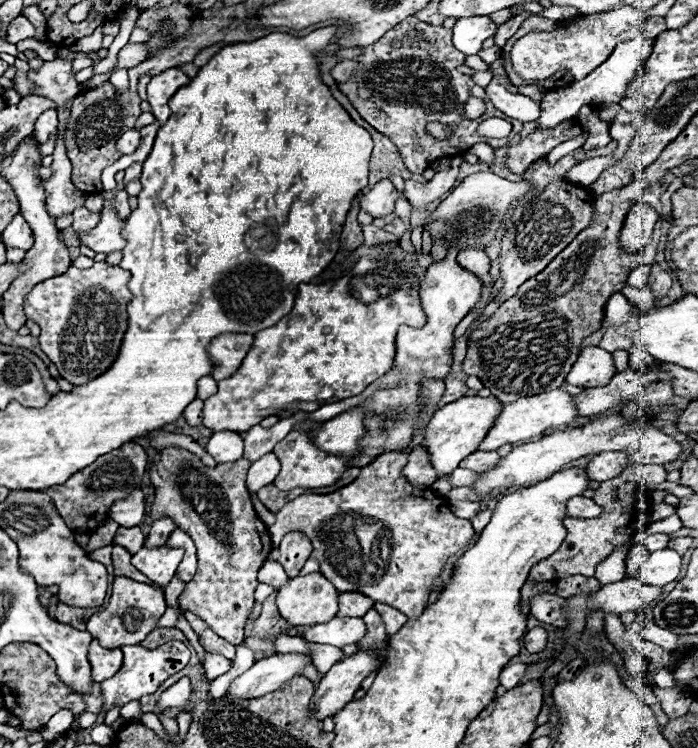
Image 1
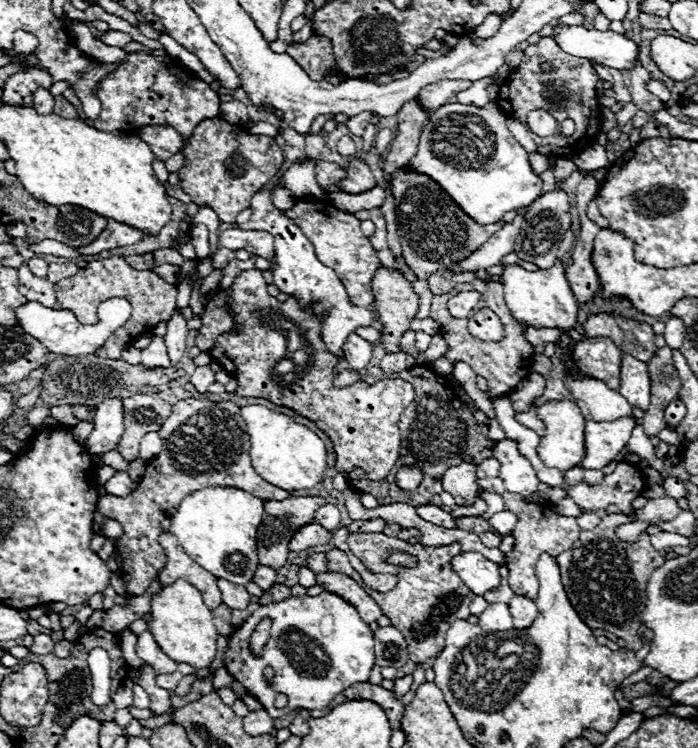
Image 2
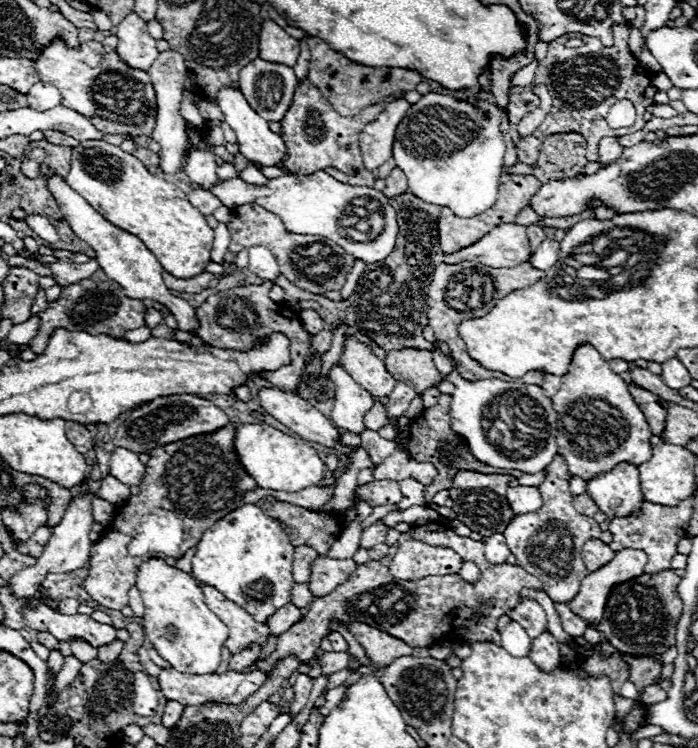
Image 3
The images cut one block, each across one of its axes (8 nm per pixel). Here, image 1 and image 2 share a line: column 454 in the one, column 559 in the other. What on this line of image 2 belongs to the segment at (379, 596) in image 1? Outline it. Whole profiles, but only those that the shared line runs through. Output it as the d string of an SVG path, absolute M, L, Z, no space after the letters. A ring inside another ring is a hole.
M496 476L496 478L478 478L478 486L482 490L496 492L496 494L501 495L504 499L505 509L514 512L518 516L519 520L512 532L513 536L516 536L518 544L516 544L514 552L510 552L508 558L506 558L506 568L510 570L508 584L514 590L514 594L536 600L538 580L536 580L536 574L534 574L534 568L536 568L534 564L536 564L536 560L542 552L548 552L550 556L556 558L560 552L568 550L574 544L574 540L578 540L578 534L582 530L578 528L576 518L558 516L558 514L552 512L552 508L548 504L527 502L525 497L504 490L504 482L502 482L500 476Z

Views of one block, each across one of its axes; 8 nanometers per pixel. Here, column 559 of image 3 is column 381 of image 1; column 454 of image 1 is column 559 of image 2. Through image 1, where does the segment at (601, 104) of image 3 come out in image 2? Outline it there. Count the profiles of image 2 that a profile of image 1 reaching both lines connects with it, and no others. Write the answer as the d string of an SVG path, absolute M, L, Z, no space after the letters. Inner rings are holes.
M546 36L546 38L540 38L540 42L530 44L524 50L522 64L500 86L496 104L506 116L516 118L522 124L526 124L528 112L530 110L538 110L538 108L550 112L556 118L558 124L564 118L572 118L576 122L576 132L570 138L562 136L560 132L550 136L550 138L538 138L536 134L532 134L532 140L536 142L540 154L566 156L566 154L570 154L574 150L582 150L584 146L588 146L590 140L596 140L596 134L598 134L598 112L600 112L598 92L596 92L596 82L598 80L600 78L596 76L594 66L590 64L590 60L574 58L574 56L562 52L558 48L558 44L550 36ZM542 62L550 62L558 70L556 72L542 72L542 68L540 68Z

